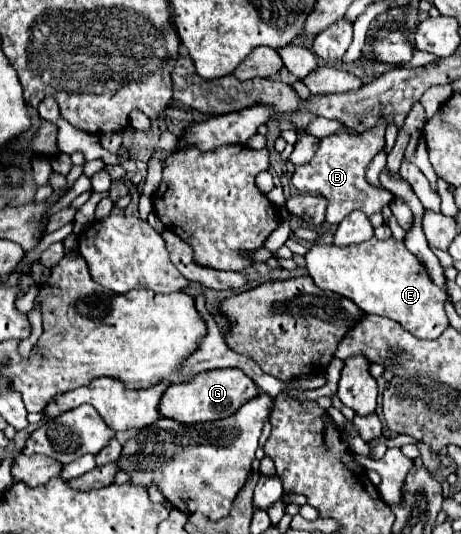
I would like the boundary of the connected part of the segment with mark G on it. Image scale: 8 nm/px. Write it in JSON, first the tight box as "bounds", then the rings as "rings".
{"bounds":[159,369,259,423],"rings":[[[211,369],[195,375],[195,381],[171,385],[159,403],[163,417],[175,419],[179,423],[203,423],[233,415],[241,405],[259,395],[257,385],[241,369]]]}

